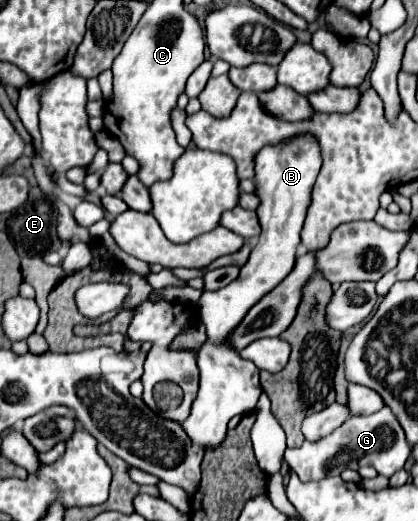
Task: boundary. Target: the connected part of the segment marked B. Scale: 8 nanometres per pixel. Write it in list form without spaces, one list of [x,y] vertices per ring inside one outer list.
[[[294,137],[280,145],[268,145],[256,155],[256,195],[262,201],[256,209],[262,225],[258,243],[252,249],[248,263],[240,269],[238,279],[218,291],[204,291],[198,299],[198,313],[206,327],[206,341],[198,351],[200,391],[192,403],[192,413],[184,421],[184,427],[190,439],[196,439],[200,449],[206,449],[208,445],[220,445],[226,435],[228,421],[234,415],[252,411],[258,403],[262,393],[258,383],[260,369],[248,359],[240,357],[230,343],[230,335],[242,323],[250,307],[270,293],[292,271],[300,243],[304,211],[308,207],[308,195],[318,171],[320,149],[312,137]]]

